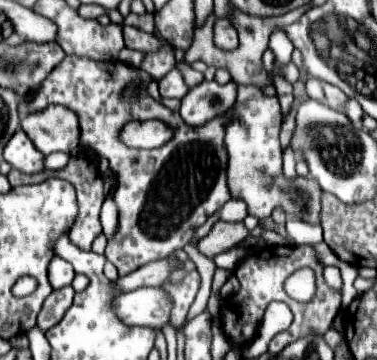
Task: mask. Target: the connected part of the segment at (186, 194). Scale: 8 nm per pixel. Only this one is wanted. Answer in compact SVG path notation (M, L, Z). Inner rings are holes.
M64 57L46 77L38 93L32 99L20 101L20 113L38 111L50 103L70 107L80 119L80 145L94 149L110 161L116 173L114 201L120 209L120 225L104 255L116 265L120 275L128 275L150 261L182 249L192 233L230 199L226 181L228 153L224 145L224 133L232 119L230 113L202 127L190 127L182 121L180 113L166 109L146 95L144 89L148 83L150 75L120 61L98 65L82 57ZM138 79L142 81L140 95L136 99L124 99L124 85ZM134 119L160 119L174 129L174 137L166 145L150 151L126 147L120 141L120 129Z

